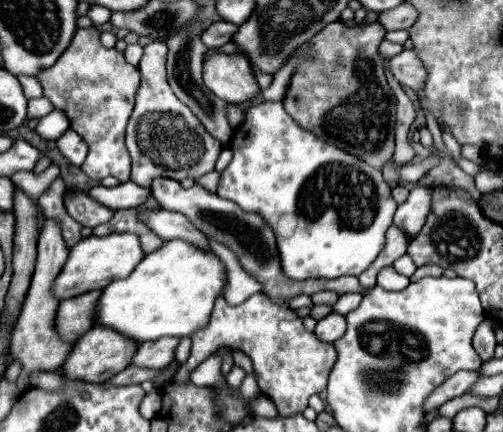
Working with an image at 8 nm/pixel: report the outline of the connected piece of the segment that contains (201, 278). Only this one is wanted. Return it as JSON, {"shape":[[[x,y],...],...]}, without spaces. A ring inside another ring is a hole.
{"shape":[[[166,241],[158,251],[148,253],[136,269],[120,281],[112,281],[98,299],[94,321],[126,335],[134,343],[160,337],[190,337],[210,319],[214,299],[226,287],[226,269],[214,253],[204,253],[188,243]]]}

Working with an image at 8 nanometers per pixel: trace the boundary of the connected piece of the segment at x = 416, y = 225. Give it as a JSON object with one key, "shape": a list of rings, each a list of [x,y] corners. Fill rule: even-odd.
{"shape":[[[414,187],[408,199],[398,205],[394,215],[394,225],[398,225],[404,233],[408,233],[410,241],[420,233],[426,215],[430,211],[430,187]]]}

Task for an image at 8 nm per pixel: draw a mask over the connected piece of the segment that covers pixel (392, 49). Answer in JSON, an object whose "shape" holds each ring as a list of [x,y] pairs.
{"shape":[[[382,41],[379,47],[379,53],[382,58],[384,57],[394,57],[402,51],[402,45],[400,43],[390,43],[390,41]]]}

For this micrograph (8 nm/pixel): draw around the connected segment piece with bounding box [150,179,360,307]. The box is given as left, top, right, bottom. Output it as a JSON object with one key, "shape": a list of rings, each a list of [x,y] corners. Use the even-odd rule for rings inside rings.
{"shape":[[[154,179],[150,187],[152,195],[156,201],[166,209],[166,211],[176,211],[182,213],[190,219],[190,223],[202,231],[208,239],[216,239],[222,245],[228,245],[240,259],[240,265],[262,283],[264,295],[270,295],[272,301],[288,307],[288,301],[296,295],[314,295],[318,291],[330,289],[336,293],[348,293],[348,291],[360,291],[358,277],[338,277],[338,279],[306,279],[306,281],[294,281],[284,275],[282,263],[280,263],[280,253],[276,245],[274,231],[270,225],[258,215],[258,213],[246,213],[236,203],[226,201],[218,197],[216,193],[206,191],[202,185],[192,185],[190,189],[182,189],[178,181],[172,179]],[[278,285],[278,287],[276,287]],[[280,289],[280,293],[276,291]]]}

